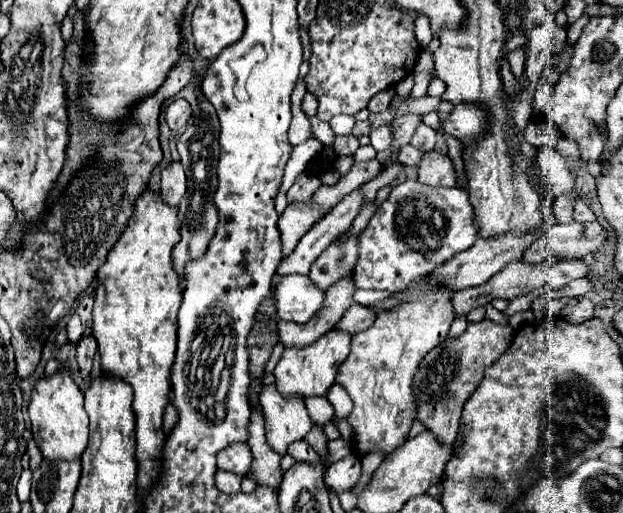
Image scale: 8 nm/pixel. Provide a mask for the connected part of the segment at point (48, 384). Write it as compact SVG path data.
M60 369L56 375L40 379L36 383L28 415L36 447L42 451L44 459L72 461L84 453L88 445L88 415L84 411L84 395L66 369Z

